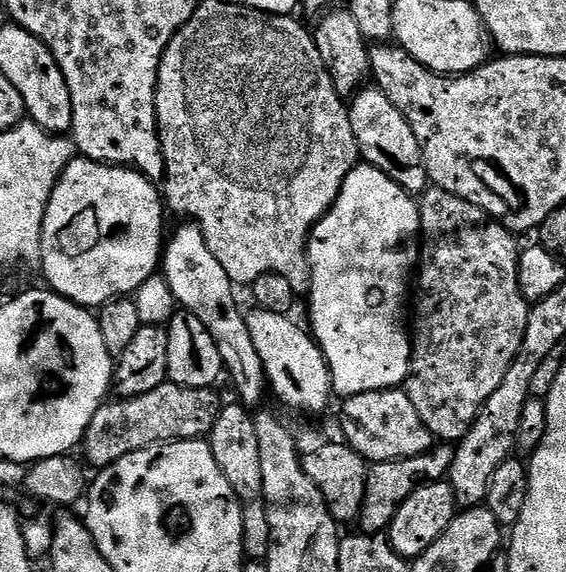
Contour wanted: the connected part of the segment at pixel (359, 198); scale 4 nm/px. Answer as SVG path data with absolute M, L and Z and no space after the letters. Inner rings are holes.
M359 162L346 175L330 212L314 224L306 255L310 258L310 324L314 342L330 366L333 386L349 397L369 391L393 391L405 384L410 372L412 335L408 330L406 274L420 263L420 213L415 196L408 194L392 177L369 163Z

